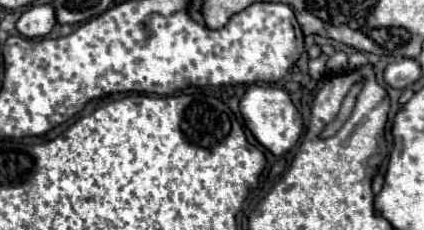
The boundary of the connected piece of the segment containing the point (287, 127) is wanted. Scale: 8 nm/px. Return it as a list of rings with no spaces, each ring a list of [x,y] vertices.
[[[249,86],[239,100],[239,112],[245,120],[245,126],[253,132],[253,136],[275,156],[287,154],[293,144],[299,140],[303,132],[303,118],[291,102],[291,96],[283,88],[275,86]]]

